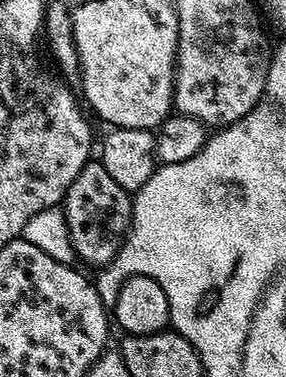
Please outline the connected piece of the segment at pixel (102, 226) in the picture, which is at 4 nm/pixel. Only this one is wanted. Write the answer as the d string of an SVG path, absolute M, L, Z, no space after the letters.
M99 160L90 161L89 166L85 168L83 174L81 174L79 178L77 178L75 182L72 183L71 190L69 190L68 194L65 196L65 203L63 205L63 211L68 226L68 232L70 234L70 241L76 254L76 259L80 263L83 262L93 268L96 268L96 270L102 270L115 261L115 259L118 257L121 251L121 248L124 245L124 240L126 239L127 233L130 231L131 219L133 217L132 201L133 200L132 197L130 196L130 193L125 192L123 188L119 186L119 184L115 182L113 178L111 178L111 176L107 173L104 164L101 161Z

